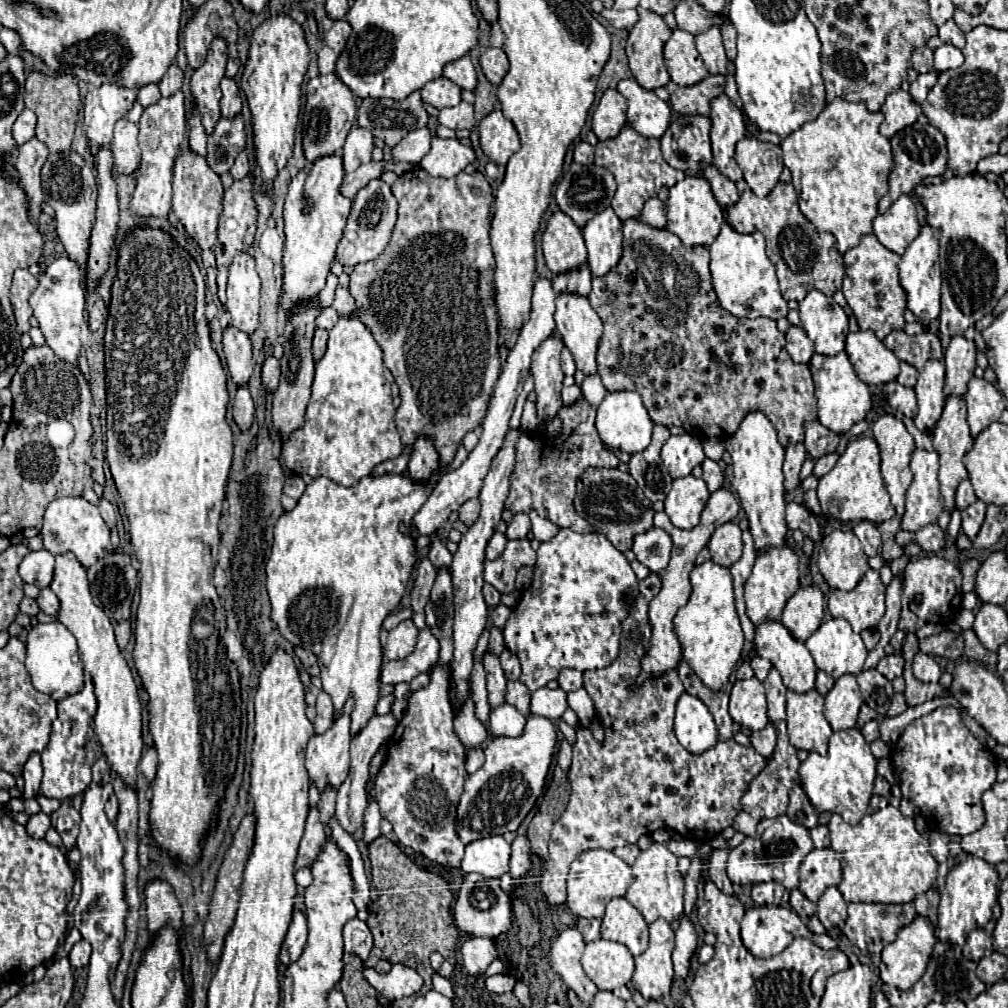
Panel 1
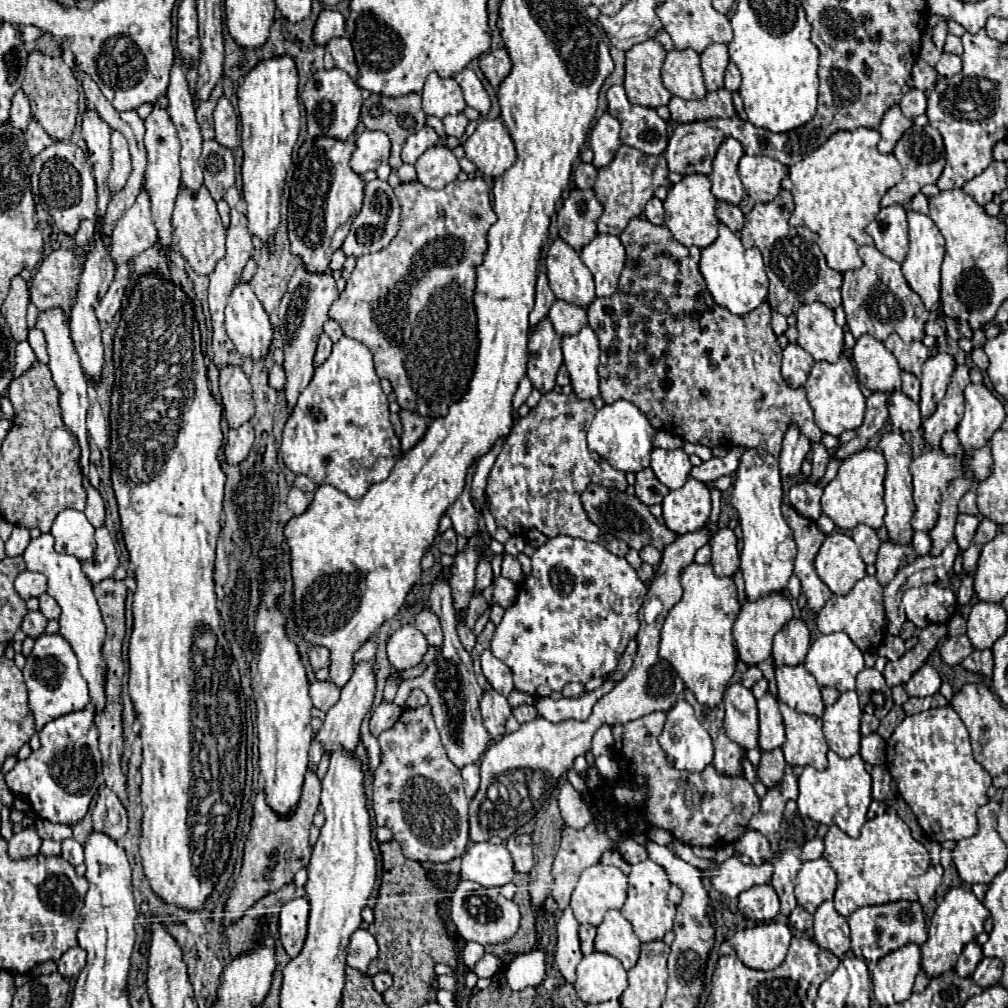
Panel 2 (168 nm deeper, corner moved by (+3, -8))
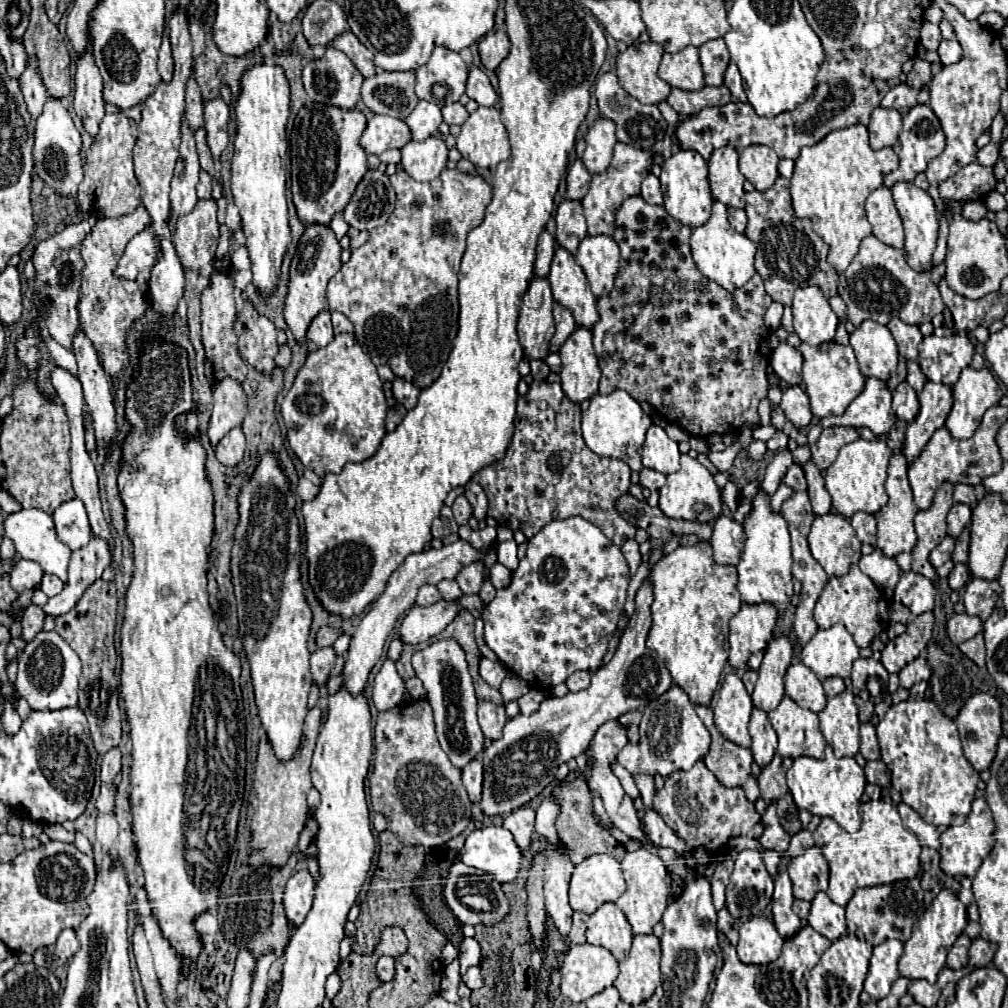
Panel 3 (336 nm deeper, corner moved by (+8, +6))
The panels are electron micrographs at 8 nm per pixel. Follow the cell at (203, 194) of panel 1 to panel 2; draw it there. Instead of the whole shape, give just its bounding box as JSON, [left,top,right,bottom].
[171,185,225,275]

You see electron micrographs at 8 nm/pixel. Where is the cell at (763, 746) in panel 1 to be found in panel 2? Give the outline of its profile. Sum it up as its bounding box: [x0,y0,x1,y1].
[759,749,785,787]

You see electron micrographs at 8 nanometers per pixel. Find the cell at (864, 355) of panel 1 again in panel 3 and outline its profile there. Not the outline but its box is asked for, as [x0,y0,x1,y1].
[850,321,898,379]

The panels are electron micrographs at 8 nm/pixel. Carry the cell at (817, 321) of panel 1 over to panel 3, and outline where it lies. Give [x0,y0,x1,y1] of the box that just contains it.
[792,287,838,345]

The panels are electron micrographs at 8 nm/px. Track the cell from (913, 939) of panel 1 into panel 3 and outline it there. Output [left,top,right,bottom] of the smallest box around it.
[864,941,902,999]

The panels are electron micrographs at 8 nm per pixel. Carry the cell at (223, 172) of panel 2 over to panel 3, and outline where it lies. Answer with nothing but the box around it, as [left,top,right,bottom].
[196,171,212,199]

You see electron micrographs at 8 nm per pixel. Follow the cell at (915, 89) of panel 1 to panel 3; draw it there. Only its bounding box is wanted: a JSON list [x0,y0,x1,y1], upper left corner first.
[880,83,918,115]

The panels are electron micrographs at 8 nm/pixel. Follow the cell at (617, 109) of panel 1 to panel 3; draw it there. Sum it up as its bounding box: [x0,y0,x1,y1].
[584,119,616,175]

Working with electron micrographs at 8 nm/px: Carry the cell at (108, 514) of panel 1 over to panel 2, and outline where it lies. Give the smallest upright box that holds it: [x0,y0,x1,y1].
[83,525,119,583]

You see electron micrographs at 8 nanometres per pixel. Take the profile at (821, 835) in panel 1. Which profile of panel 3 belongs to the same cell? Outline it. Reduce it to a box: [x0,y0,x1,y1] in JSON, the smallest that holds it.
[786,829,814,857]

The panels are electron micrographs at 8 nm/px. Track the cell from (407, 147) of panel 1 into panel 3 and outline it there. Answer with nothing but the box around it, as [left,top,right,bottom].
[404,101,442,141]

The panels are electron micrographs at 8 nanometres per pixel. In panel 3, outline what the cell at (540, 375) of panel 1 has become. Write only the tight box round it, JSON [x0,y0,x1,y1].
[518,277,554,359]

